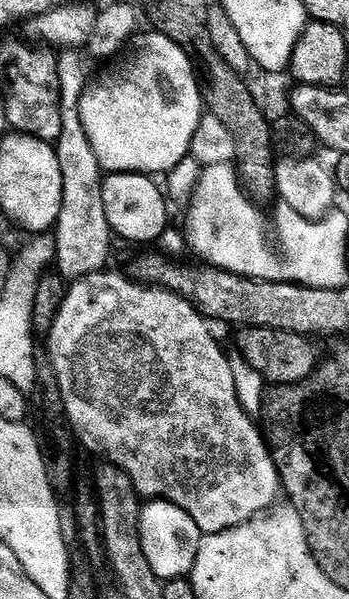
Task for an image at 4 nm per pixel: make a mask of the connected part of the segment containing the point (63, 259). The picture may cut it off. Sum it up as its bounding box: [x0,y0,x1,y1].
[55,49,115,281]

